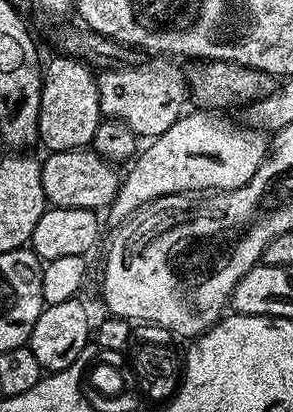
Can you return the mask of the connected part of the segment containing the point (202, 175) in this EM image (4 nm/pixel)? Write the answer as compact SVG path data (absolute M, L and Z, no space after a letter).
M194 110L188 111L179 117L179 121L165 134L154 137L147 149L140 151L134 157L131 169L127 176L122 177L119 193L115 195L114 202L109 206L109 213L115 222L122 222L131 215L132 212L146 206L151 200L156 200L162 196L173 196L176 194L210 194L213 192L232 192L241 186L245 186L257 174L260 164L265 159L263 144L255 140L251 132L246 132L243 128L238 128L235 124L230 124L227 120L222 120L220 113L215 110Z

